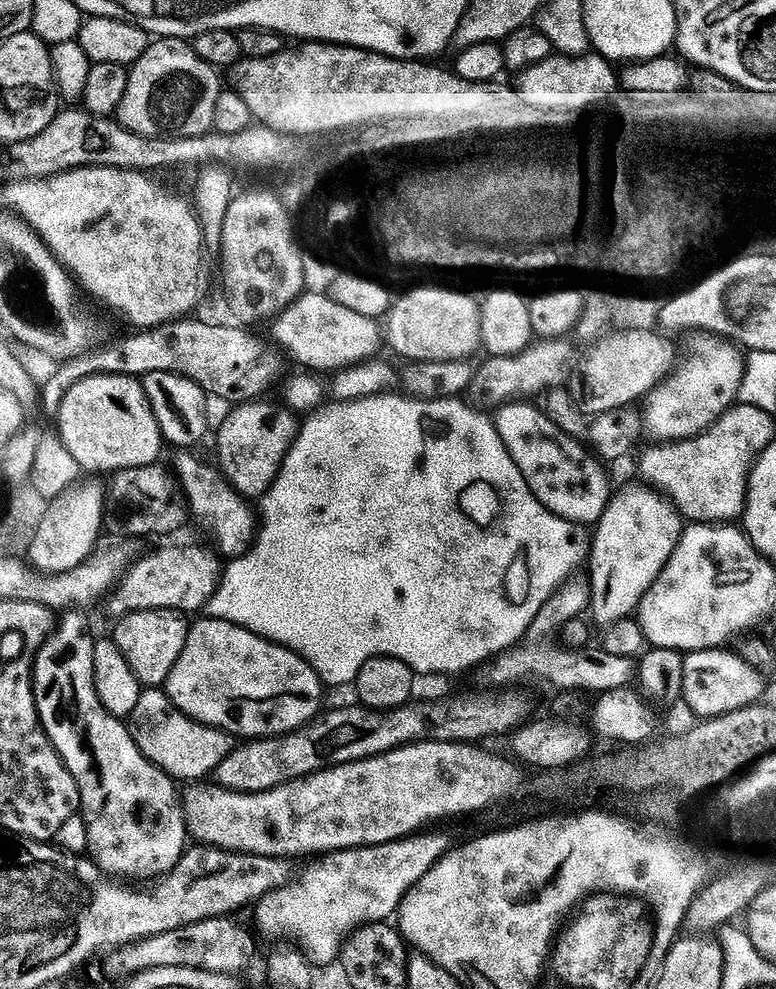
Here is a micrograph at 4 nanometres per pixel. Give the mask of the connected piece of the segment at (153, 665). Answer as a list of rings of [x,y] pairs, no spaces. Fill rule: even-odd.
[[[133,612],[117,623],[120,625],[114,633],[116,644],[145,689],[156,690],[167,685],[186,646],[190,624],[184,620],[187,619],[183,615],[174,612]]]

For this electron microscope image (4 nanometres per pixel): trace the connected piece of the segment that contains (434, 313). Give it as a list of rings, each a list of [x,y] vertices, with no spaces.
[[[425,286],[405,291],[386,316],[386,344],[407,362],[454,362],[468,360],[481,351],[480,304],[464,292]]]

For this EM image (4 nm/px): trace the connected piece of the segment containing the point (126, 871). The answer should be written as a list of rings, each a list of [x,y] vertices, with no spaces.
[[[68,610],[59,617],[32,665],[32,689],[44,732],[78,782],[80,803],[88,822],[88,852],[91,859],[109,877],[137,876],[144,880],[140,882],[148,882],[171,872],[187,852],[186,842],[190,837],[186,808],[181,793],[180,796],[178,794],[177,781],[151,764],[142,750],[138,750],[131,727],[121,717],[111,716],[102,706],[94,682],[96,640],[88,629],[88,620],[84,615],[80,610]]]

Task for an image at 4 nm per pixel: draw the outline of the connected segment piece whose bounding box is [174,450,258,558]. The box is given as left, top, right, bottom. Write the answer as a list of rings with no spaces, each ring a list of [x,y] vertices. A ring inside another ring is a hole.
[[[180,450],[175,453],[176,468],[174,476],[178,481],[178,488],[184,491],[186,508],[191,519],[197,520],[206,531],[212,535],[212,540],[220,544],[224,540],[224,552],[228,558],[245,556],[258,531],[258,516],[251,508],[249,501],[240,493],[234,491],[231,484],[224,479],[223,475],[215,467],[203,464],[198,457],[192,456],[191,451]]]

